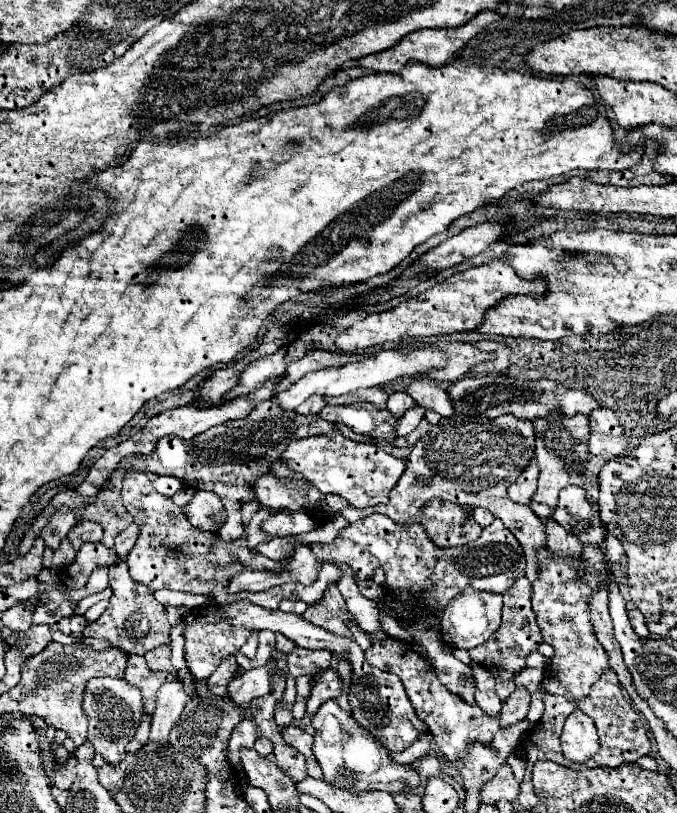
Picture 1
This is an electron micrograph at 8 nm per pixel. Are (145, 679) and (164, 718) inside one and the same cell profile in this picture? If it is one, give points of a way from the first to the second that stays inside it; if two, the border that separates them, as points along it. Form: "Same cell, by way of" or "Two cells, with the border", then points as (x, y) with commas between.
Two cells, with the border (151, 715), (155, 710), (155, 697), (160, 686), (175, 681), (176, 674)

